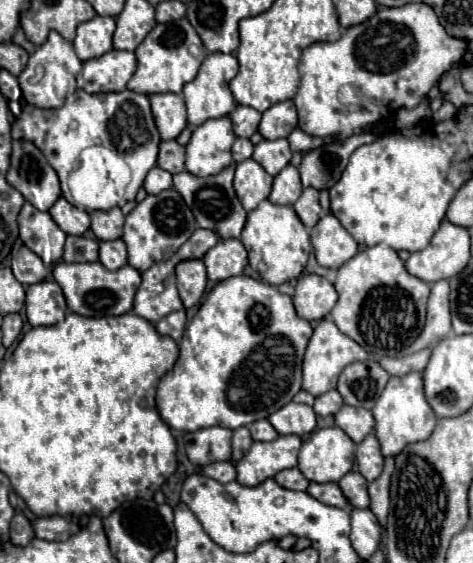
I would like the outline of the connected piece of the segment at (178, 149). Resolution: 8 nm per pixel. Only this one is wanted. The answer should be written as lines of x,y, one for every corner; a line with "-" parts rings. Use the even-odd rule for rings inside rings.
163,141
159,145
159,159
157,165
171,175
185,171
185,147
179,145
177,141

